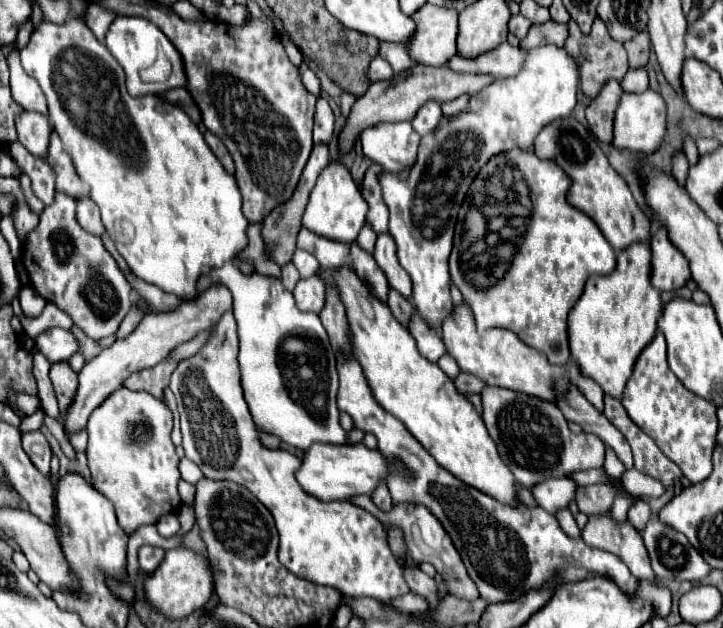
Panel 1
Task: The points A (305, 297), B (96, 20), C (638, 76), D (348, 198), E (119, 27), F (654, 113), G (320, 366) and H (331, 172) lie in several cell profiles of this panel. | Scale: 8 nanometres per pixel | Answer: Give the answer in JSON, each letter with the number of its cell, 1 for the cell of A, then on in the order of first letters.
{"A":1,"B":2,"C":3,"D":4,"E":5,"F":6,"G":7,"H":4}

